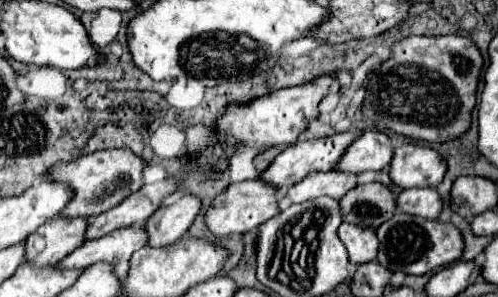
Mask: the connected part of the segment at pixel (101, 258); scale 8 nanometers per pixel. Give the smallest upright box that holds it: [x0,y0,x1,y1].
[54,228,146,280]

